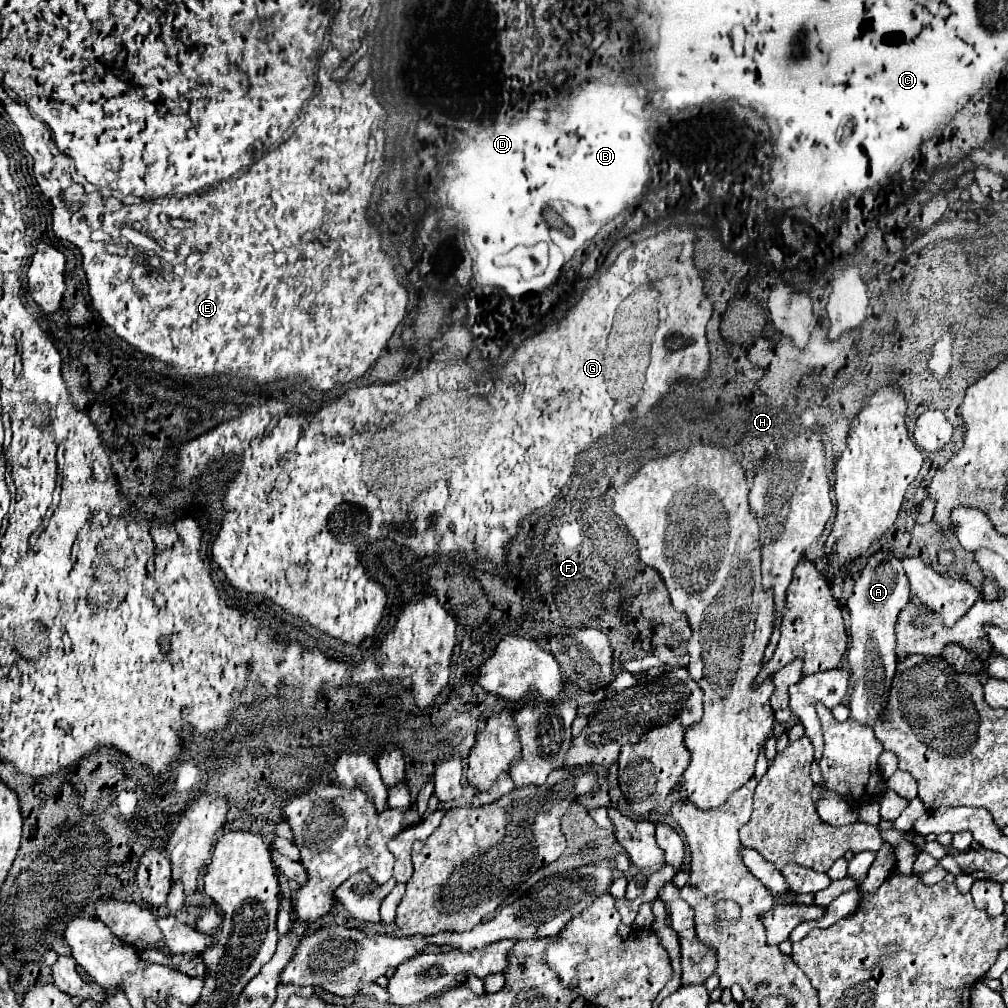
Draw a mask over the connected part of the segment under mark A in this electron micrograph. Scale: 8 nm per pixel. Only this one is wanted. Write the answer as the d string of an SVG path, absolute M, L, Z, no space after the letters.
M876 552L864 564L860 578L854 584L854 592L848 598L850 610L850 646L848 646L848 664L852 668L852 692L850 692L850 718L860 724L874 726L882 708L886 706L886 696L894 678L898 656L894 652L896 636L894 624L900 610L910 600L910 582L906 572L894 572L896 558L886 552Z

